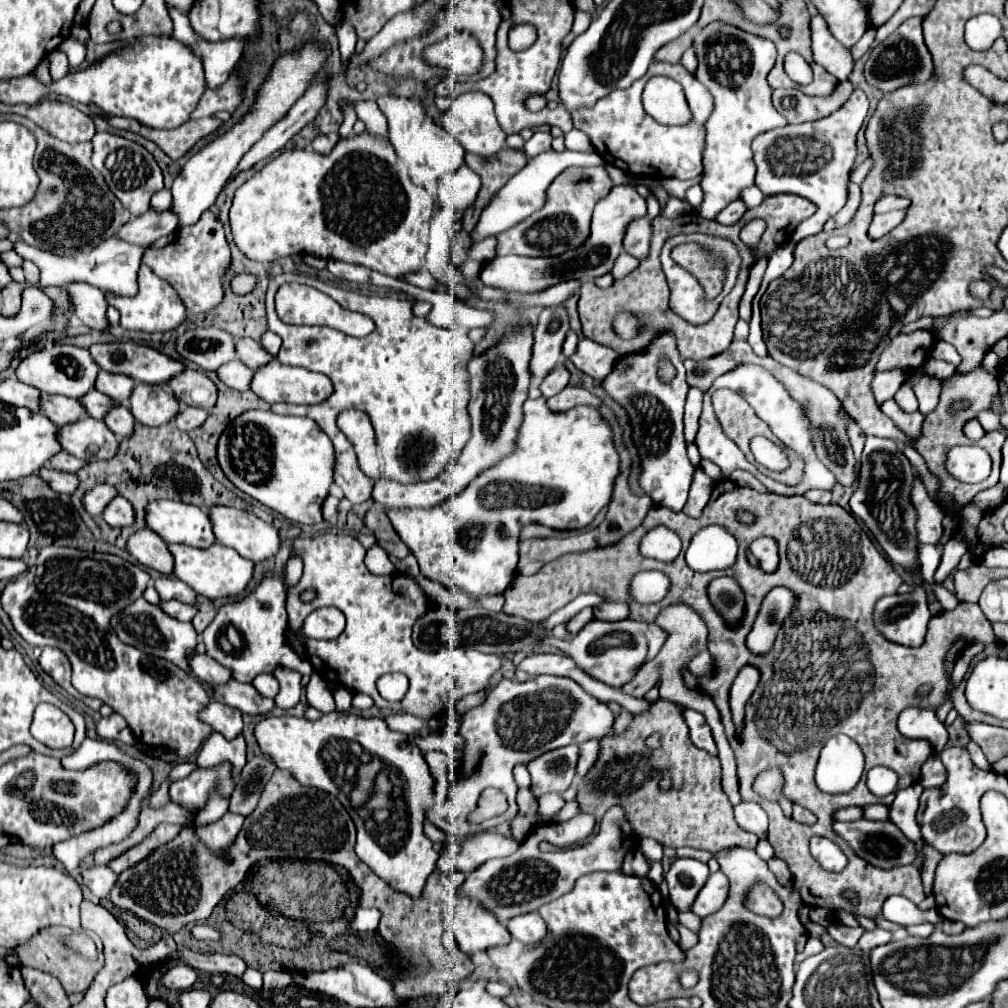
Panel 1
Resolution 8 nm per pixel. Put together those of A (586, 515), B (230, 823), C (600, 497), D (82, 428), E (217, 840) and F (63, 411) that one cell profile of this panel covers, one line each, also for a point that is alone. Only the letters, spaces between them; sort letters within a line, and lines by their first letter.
A C
B E
D
F

